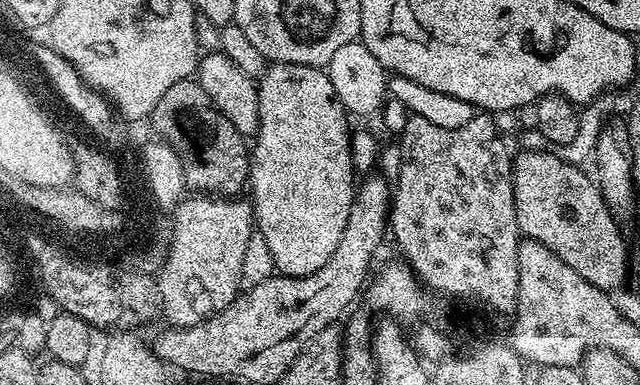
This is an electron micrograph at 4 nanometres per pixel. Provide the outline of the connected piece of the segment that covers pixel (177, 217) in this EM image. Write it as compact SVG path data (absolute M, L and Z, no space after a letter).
M221 197L214 199L217 199L214 203L193 203L190 207L188 202L183 201L171 215L171 232L177 239L173 243L172 260L169 262L169 279L165 279L167 313L164 318L174 327L194 327L207 321L234 303L242 290L243 253L249 236L255 231L254 225L247 225L246 220L254 220L254 217L246 202L226 201Z

